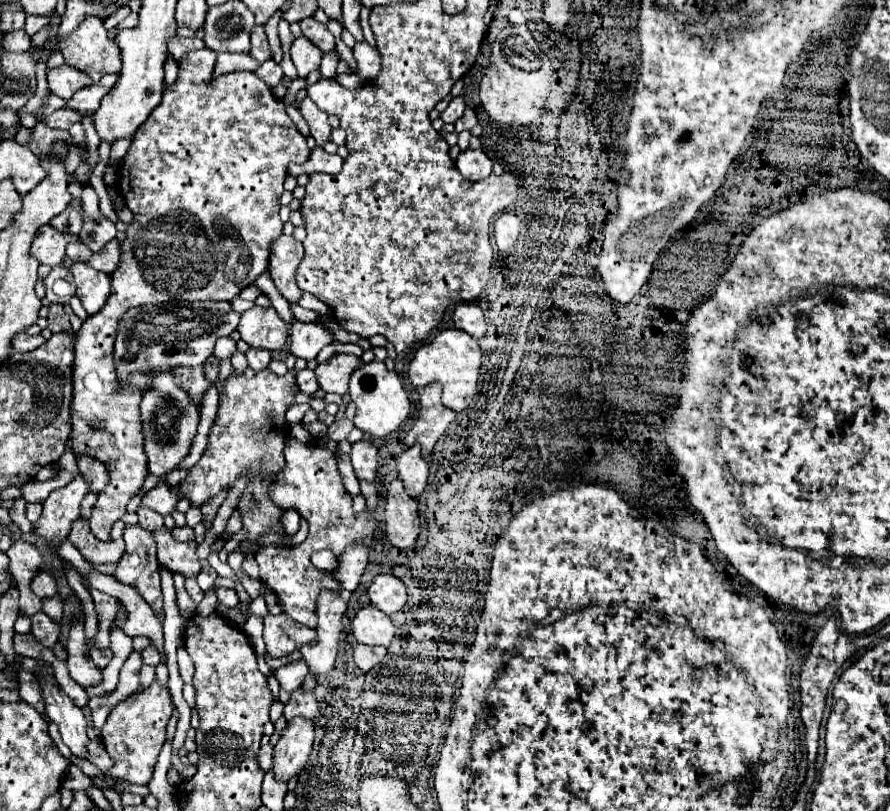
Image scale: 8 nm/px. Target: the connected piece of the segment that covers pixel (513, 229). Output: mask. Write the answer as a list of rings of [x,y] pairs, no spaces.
[[[513,212],[501,214],[495,220],[495,226],[493,226],[493,234],[495,234],[495,242],[497,242],[499,250],[505,252],[505,250],[513,248],[515,242],[517,242],[517,238],[519,238],[519,232],[521,232],[519,218]]]

